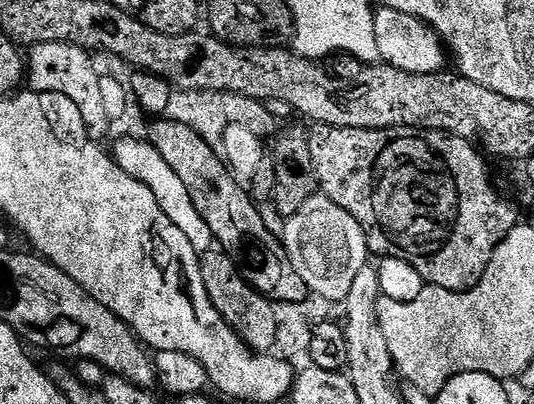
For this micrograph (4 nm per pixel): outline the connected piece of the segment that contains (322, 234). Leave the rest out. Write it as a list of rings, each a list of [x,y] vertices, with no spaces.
[[[317,193],[284,222],[283,242],[287,257],[291,257],[291,265],[295,265],[295,273],[303,277],[312,294],[341,303],[347,293],[351,293],[355,277],[359,277],[371,259],[365,230],[359,221],[355,221],[347,209],[339,209],[339,205],[335,205],[335,201],[328,199],[325,194]]]

